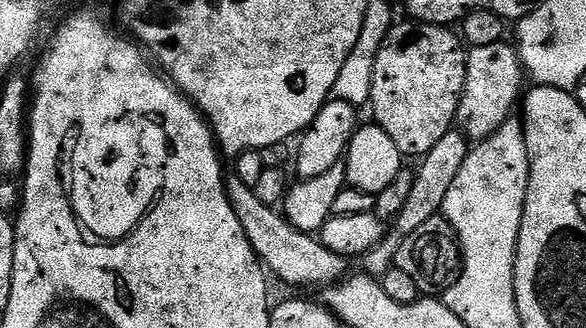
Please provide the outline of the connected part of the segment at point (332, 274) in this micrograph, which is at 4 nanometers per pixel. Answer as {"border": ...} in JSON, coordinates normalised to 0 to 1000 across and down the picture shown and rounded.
{"border":[[[394,530],[386,540],[387,601],[398,628],[398,652],[404,652],[404,677],[411,677],[411,701],[418,701],[418,726],[425,726],[425,750],[442,777],[451,820],[464,845],[485,854],[503,878],[539,878],[549,884],[578,863],[594,838],[594,784],[577,780],[563,768],[549,729],[529,707],[507,701],[481,643],[452,628],[432,573],[418,567],[406,537]]]}

